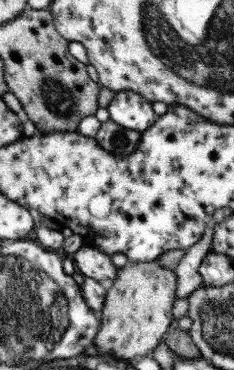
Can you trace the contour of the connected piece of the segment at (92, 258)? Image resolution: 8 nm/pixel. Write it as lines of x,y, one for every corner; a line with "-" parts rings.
88,243
71,256
76,270
83,277
107,285
116,282
118,276
117,267
112,264
111,258
110,255

